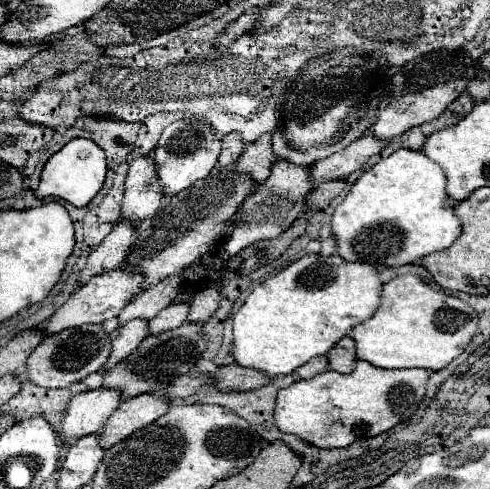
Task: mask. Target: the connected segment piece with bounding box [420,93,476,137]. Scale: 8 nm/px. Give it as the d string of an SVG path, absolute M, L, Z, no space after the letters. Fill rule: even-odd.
M460 95L446 111L444 111L444 115L440 115L438 119L434 119L434 121L428 121L428 123L424 123L424 125L420 125L422 127L422 133L428 137L428 135L432 135L432 133L436 133L436 131L440 131L440 129L444 129L444 127L450 127L450 125L456 125L460 119L464 119L470 111L472 111L472 107L474 107L474 99L470 97L470 95Z

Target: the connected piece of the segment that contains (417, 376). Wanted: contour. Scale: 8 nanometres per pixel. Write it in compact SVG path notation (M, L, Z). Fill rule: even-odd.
M358 361L350 375L324 371L282 389L276 399L274 421L280 431L298 435L320 449L348 447L354 439L376 437L398 425L406 415L396 415L396 405L420 405L428 377L426 369L382 369L368 361Z

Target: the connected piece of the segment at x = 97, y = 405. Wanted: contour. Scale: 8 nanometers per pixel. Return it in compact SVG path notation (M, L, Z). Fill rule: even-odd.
M108 387L84 391L72 397L68 413L64 415L64 429L60 433L60 439L74 443L82 435L100 431L106 419L118 409L120 403L122 403L120 389L108 389Z

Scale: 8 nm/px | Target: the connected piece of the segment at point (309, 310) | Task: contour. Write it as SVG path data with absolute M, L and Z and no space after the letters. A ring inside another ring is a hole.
M306 255L292 265L288 265L278 275L270 277L262 285L258 285L242 309L234 315L234 347L232 355L238 365L258 369L266 375L278 377L288 375L312 357L328 353L342 337L346 337L358 323L370 319L380 307L382 293L380 271L376 265L366 263L350 263L340 255Z

